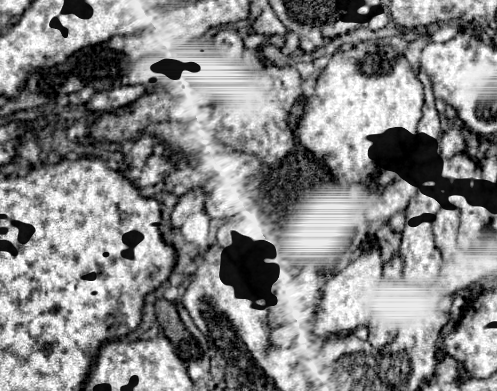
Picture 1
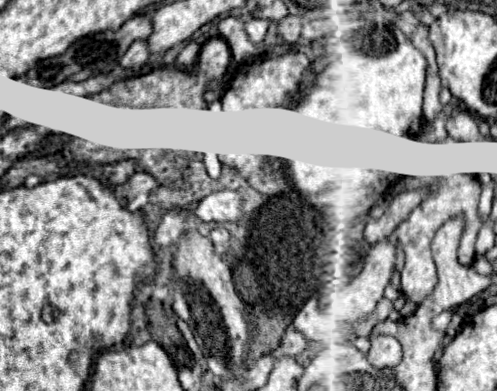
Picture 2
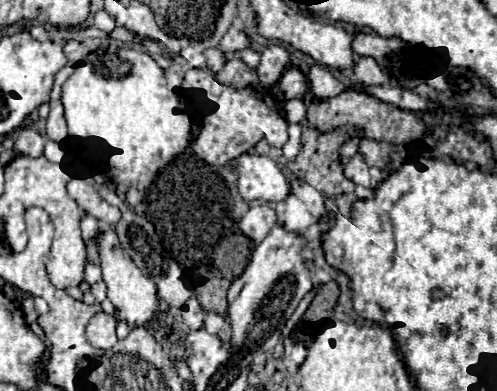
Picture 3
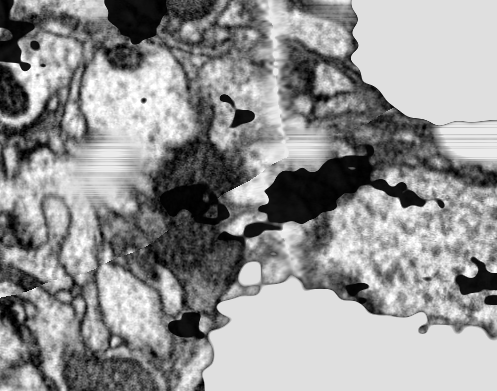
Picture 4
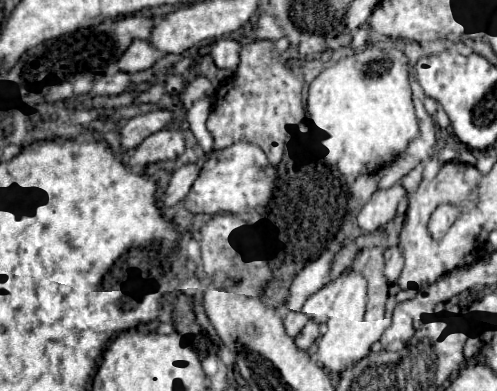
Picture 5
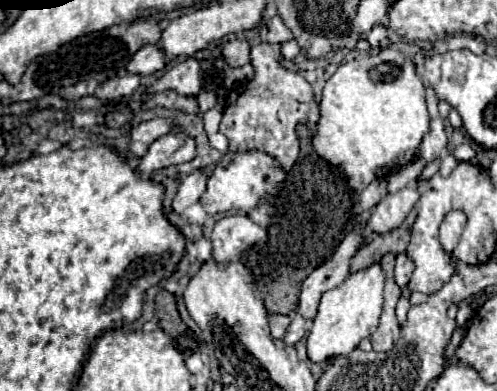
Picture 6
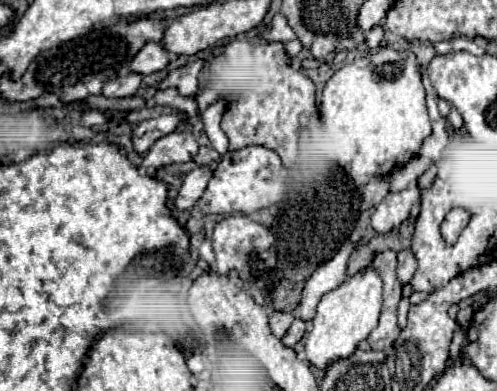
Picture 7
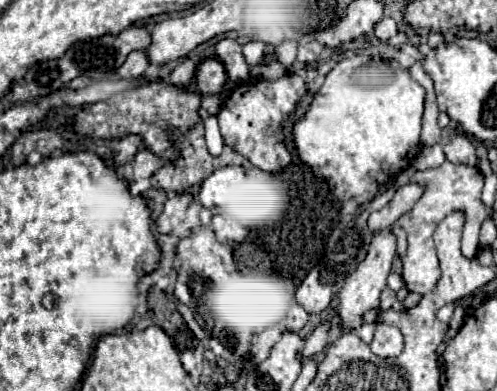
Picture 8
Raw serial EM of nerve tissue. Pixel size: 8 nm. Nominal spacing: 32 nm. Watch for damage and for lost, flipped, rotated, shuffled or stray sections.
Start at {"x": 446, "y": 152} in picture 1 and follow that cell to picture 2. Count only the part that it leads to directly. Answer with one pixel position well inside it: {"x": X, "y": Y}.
{"x": 463, "y": 127}

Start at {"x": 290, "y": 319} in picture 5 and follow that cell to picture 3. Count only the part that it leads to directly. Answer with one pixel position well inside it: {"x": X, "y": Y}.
{"x": 213, "y": 324}

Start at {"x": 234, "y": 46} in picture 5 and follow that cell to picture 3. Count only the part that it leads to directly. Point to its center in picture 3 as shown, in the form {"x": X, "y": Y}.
{"x": 273, "y": 59}

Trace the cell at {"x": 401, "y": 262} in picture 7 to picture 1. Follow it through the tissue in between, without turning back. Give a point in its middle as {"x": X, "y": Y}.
{"x": 394, "y": 270}

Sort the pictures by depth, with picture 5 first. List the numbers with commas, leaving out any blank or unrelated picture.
5, 7, 6, 4, 1, 3, 8, 2

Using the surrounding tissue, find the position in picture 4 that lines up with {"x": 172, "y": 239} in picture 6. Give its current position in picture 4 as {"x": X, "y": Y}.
{"x": 312, "y": 255}

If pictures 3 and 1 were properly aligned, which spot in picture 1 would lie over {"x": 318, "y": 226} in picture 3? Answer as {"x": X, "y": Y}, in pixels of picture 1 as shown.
{"x": 173, "y": 242}

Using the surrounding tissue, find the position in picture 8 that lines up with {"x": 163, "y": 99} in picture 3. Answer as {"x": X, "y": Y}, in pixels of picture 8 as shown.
{"x": 324, "y": 106}

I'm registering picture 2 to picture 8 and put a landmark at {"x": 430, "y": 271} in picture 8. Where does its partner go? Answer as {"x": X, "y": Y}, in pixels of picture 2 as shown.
{"x": 427, "y": 280}

